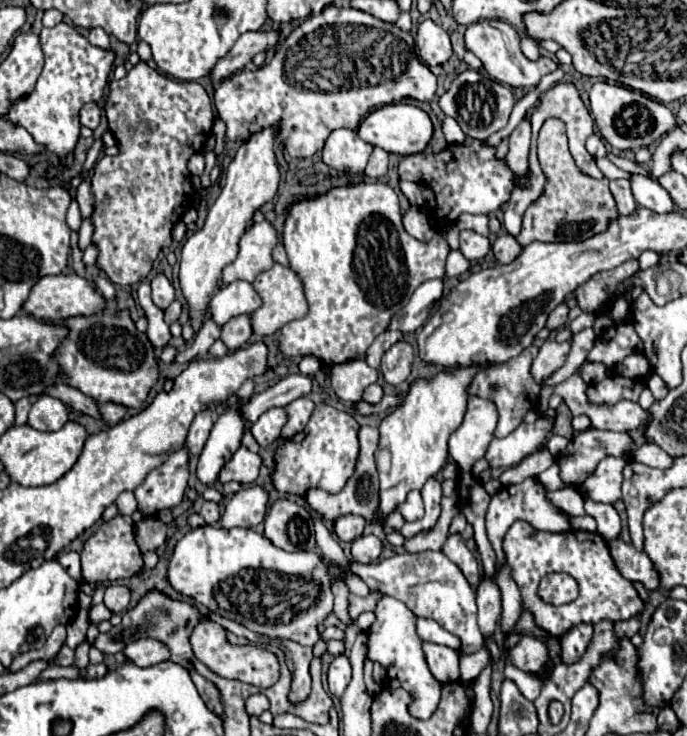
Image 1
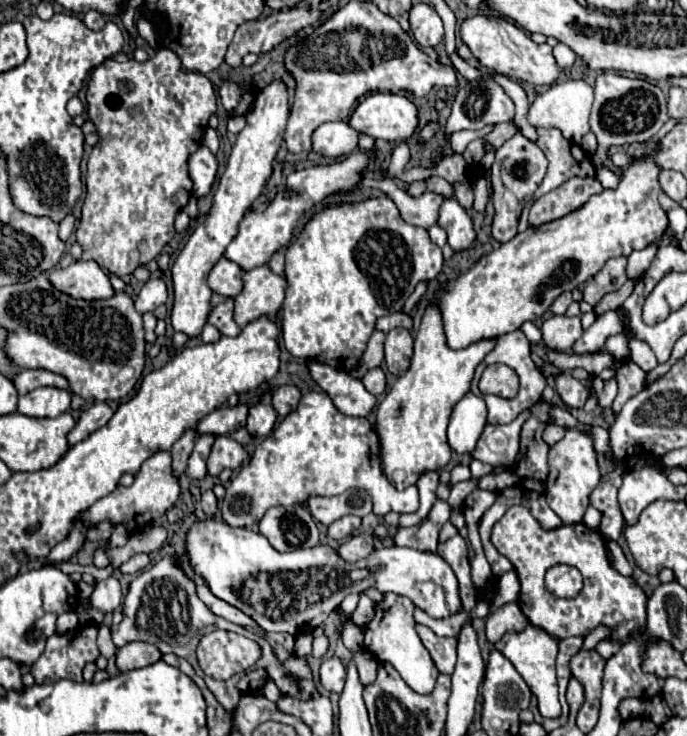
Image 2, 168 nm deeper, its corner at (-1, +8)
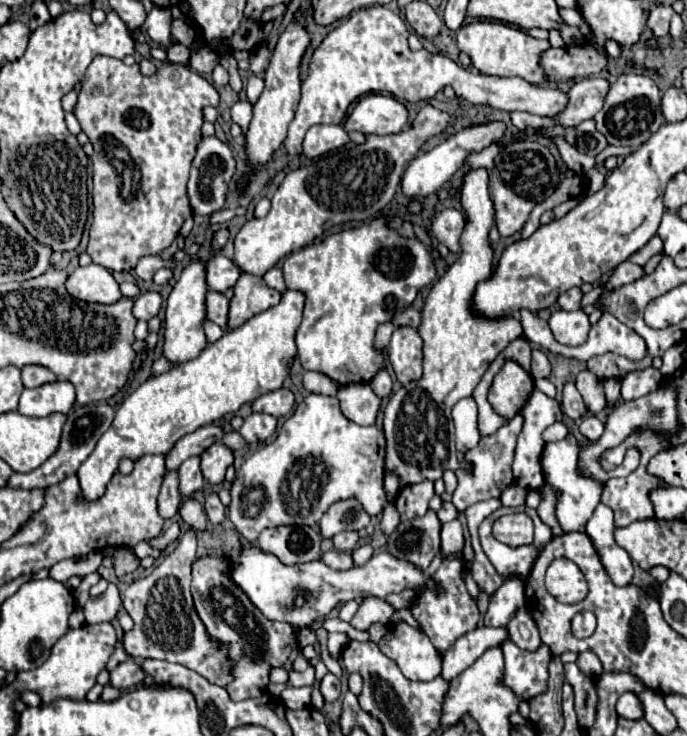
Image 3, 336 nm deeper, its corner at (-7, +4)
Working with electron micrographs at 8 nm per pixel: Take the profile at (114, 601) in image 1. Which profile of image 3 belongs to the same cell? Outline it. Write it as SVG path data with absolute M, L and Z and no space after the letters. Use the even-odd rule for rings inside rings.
M109 585L103 595L99 595L99 597L89 597L89 601L83 605L85 623L97 625L97 623L111 621L111 619L115 619L119 607L121 607L119 591L117 591L115 585Z

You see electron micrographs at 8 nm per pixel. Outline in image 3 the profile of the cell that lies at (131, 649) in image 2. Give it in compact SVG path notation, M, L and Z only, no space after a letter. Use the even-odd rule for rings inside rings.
M127 659L125 663L121 663L115 671L111 671L111 679L109 683L113 687L117 687L119 691L125 691L129 687L141 685L143 683L143 673L141 673L141 665L135 659Z

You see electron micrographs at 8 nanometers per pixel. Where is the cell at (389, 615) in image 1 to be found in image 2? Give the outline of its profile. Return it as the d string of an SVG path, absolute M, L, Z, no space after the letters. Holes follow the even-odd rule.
M385 593L383 599L377 603L375 611L377 613L375 613L373 621L365 629L365 649L371 655L375 655L379 661L391 663L397 669L397 673L401 675L401 679L413 691L417 691L421 695L429 695L435 687L439 671L437 671L433 659L429 657L429 651L423 647L423 643L415 631L415 619L413 619L415 605L413 605L413 601L403 597L403 595Z

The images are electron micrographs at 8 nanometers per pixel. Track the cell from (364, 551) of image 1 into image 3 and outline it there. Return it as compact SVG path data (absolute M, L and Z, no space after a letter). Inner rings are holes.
M341 551L321 553L319 559L321 559L325 565L329 565L331 569L337 569L337 571L345 571L345 569L351 569L351 567L353 567L351 555L349 555L349 553L341 553Z

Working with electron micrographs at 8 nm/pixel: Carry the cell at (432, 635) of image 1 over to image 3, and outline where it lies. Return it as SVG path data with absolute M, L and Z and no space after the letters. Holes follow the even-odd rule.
M461 559L443 561L441 567L437 569L437 573L433 575L435 589L427 589L427 591L419 593L411 605L411 613L417 619L421 631L431 639L431 643L435 645L435 649L439 653L445 653L461 635L475 629L477 621L479 621L477 603L467 593L461 573L463 573Z

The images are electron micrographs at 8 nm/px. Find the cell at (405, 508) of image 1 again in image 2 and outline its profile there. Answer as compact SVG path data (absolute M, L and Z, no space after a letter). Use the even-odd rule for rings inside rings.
M309 391L303 395L299 409L287 415L273 433L255 449L249 463L241 467L241 471L231 479L227 487L227 495L221 501L221 515L225 523L235 527L253 527L265 515L269 507L275 505L293 505L303 503L311 495L341 495L351 487L361 487L373 497L373 513L377 517L385 517L389 511L397 513L415 513L419 509L419 491L415 485L397 491L387 477L383 477L379 465L379 437L375 427L365 417L349 417L343 415L331 397L323 391Z

